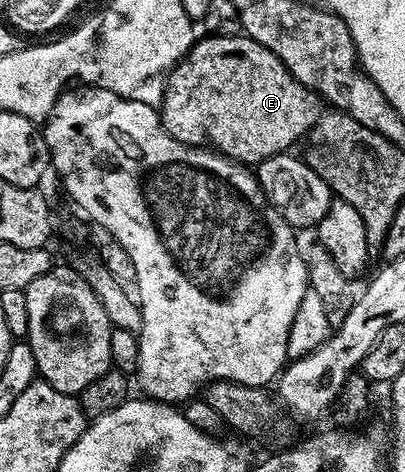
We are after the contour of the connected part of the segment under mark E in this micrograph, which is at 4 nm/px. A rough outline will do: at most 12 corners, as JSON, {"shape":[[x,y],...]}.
{"shape":[[248,35],[198,38],[161,126],[256,165],[323,114]]}

